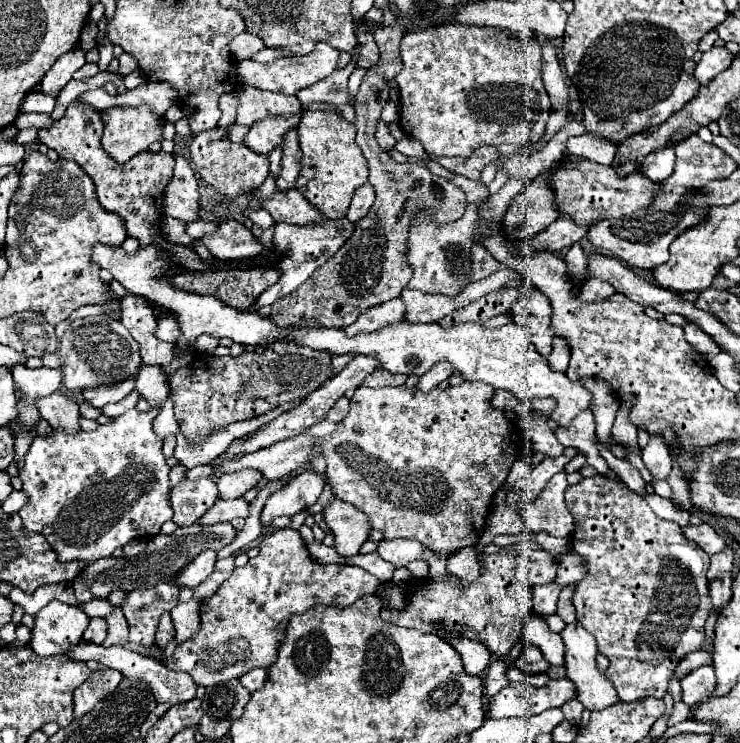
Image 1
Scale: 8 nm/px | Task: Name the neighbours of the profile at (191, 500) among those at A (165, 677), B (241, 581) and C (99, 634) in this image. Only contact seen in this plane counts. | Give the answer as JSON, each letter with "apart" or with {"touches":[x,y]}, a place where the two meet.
{"A":"apart","B":"apart","C":"apart"}

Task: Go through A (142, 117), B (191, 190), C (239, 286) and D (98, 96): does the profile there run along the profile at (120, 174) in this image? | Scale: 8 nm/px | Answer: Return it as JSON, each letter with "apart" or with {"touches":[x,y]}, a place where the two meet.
{"A":{"touches":[105,150]},"B":{"touches":[167,184]},"C":{"touches":[199,271]},"D":{"touches":[90,104]}}

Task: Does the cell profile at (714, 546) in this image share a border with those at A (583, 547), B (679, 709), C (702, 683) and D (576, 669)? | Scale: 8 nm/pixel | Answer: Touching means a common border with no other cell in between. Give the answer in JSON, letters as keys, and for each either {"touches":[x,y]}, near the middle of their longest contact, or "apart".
{"A":{"touches":[694,542]},"B":"apart","C":"apart","D":"apart"}

